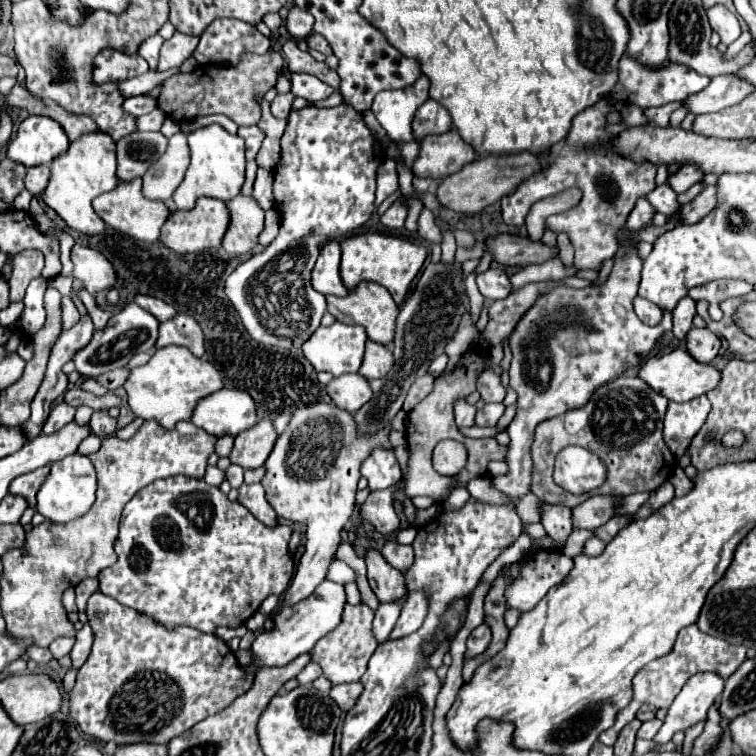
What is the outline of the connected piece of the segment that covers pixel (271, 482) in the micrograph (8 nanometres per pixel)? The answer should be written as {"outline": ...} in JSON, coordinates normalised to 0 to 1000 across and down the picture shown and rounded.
{"outline":[[[415,533],[392,541],[378,570],[368,575],[365,589],[352,610],[347,644],[352,647],[354,665],[369,684],[405,694],[407,716],[405,729],[394,742],[392,761],[373,790],[373,800],[368,800],[352,816],[349,829],[357,829],[357,819],[362,819],[362,813],[368,813],[373,803],[397,798],[399,792],[413,787],[415,779],[431,766],[434,747],[450,718],[450,702],[455,700],[468,676],[476,612],[489,602],[492,594],[519,591],[513,586],[513,570],[516,562],[497,575],[474,578],[471,560],[460,544],[431,533]]]}

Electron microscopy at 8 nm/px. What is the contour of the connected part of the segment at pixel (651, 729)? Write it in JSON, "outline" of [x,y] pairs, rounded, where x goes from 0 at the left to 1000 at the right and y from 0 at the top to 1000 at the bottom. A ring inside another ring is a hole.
{"outline":[[[873,951],[854,954],[854,956],[849,956],[849,962],[844,964],[844,975],[847,975],[847,978],[865,978],[865,972],[870,970],[873,962],[876,962],[876,954],[873,954]]]}

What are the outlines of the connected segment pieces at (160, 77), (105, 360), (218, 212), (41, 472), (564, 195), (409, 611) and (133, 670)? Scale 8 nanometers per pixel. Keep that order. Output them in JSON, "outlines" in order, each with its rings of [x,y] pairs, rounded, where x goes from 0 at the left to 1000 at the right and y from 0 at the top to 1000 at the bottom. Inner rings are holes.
{"outlines":[[[[230,89],[230,91],[225,91],[225,94],[198,91],[198,94],[193,94],[190,99],[183,99],[183,102],[177,102],[177,104],[161,107],[159,120],[161,120],[161,126],[167,126],[167,128],[172,128],[172,126],[196,126],[206,112],[217,110],[220,104],[225,104],[225,102],[233,99],[235,94],[238,94],[235,89]]],[[[180,401],[164,403],[159,414],[146,419],[143,430],[135,438],[124,440],[124,448],[119,451],[119,456],[101,467],[101,472],[98,472],[101,491],[108,496],[116,496],[116,499],[132,499],[138,493],[164,485],[180,467],[201,464],[206,459],[209,433],[212,433],[209,422],[204,422],[204,417],[198,417]]],[[[267,261],[267,263],[262,263],[259,274],[251,279],[235,279],[235,276],[225,279],[220,295],[214,298],[212,319],[233,335],[257,335],[257,332],[267,332],[267,329],[278,329],[278,327],[291,327],[299,300],[302,300],[299,271],[291,263]]],[[[56,618],[50,623],[40,623],[34,628],[26,628],[24,634],[19,634],[13,639],[13,655],[26,655],[37,663],[37,671],[45,671],[48,668],[48,649],[53,647],[58,631],[63,628],[66,618]]],[[[751,250],[751,253],[743,253],[738,258],[730,258],[730,261],[722,261],[712,269],[706,269],[698,287],[696,287],[698,313],[706,319],[714,319],[717,308],[720,308],[722,287],[735,284],[735,282],[746,282],[746,279],[762,274],[762,269],[767,269],[767,261],[770,258],[762,250]]],[[[542,782],[532,800],[526,824],[516,837],[516,845],[529,845],[548,837],[561,819],[563,819],[563,787],[558,787],[558,782]]],[[[127,782],[119,792],[116,792],[116,803],[114,803],[114,813],[116,813],[116,827],[124,835],[124,853],[122,853],[122,864],[114,872],[114,877],[108,880],[108,885],[101,893],[101,906],[93,917],[93,946],[95,951],[103,956],[103,962],[108,964],[108,970],[114,972],[114,978],[124,978],[124,980],[138,980],[138,983],[151,983],[153,988],[159,988],[161,983],[209,983],[209,985],[222,985],[225,978],[243,972],[246,967],[251,967],[251,962],[257,962],[257,956],[265,956],[267,951],[296,940],[315,919],[325,917],[333,903],[336,903],[336,893],[325,890],[317,880],[315,872],[310,866],[310,861],[286,840],[280,837],[270,837],[270,835],[257,835],[257,829],[246,829],[246,827],[235,827],[230,832],[214,829],[214,824],[198,819],[196,813],[188,813],[167,800],[159,800],[153,792],[135,787],[132,782]]]]}

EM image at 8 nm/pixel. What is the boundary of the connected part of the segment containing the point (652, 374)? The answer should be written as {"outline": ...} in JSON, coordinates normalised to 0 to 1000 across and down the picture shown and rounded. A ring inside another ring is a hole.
{"outline":[[[892,462],[884,470],[857,475],[849,483],[844,499],[852,501],[873,522],[884,525],[886,530],[897,530],[897,533],[921,528],[923,522],[934,522],[937,517],[942,517],[944,512],[950,512],[950,507],[955,504],[955,496],[952,496],[950,485],[934,483],[934,480],[923,480],[907,462]]]}

